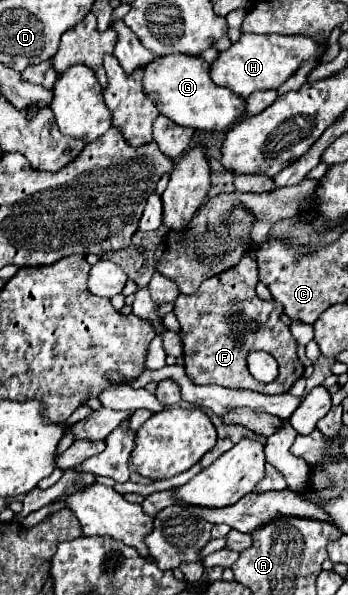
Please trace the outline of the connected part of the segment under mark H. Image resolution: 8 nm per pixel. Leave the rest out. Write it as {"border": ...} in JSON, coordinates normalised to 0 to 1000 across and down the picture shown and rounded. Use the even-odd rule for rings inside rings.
{"border":[[[707,55],[603,106],[603,129],[621,143],[644,143],[707,166],[730,150],[799,150],[862,113],[862,106],[885,99],[920,99],[925,89],[931,86],[914,82],[914,72],[868,59],[816,62]]]}

